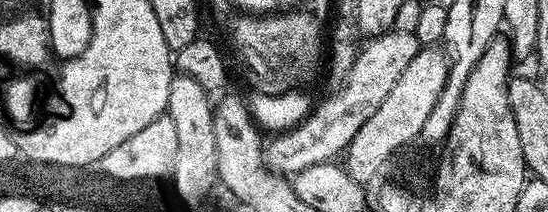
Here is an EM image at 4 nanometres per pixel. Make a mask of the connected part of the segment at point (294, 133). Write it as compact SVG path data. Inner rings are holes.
M395 27L379 37L371 38L367 43L369 45L365 44L357 53L348 76L343 78L341 85L344 86L337 93L330 94L321 105L319 102L297 127L281 132L275 138L277 141L270 145L270 165L277 174L295 175L311 165L339 158L358 129L382 106L382 101L401 78L402 71L406 70L422 48L415 33L398 31Z

